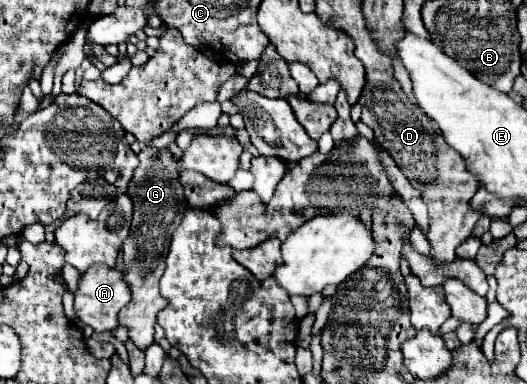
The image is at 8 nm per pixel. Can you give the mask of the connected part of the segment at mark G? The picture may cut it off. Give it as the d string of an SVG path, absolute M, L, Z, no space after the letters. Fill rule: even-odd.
M144 147L138 155L140 167L134 173L134 179L128 187L128 195L134 203L132 231L130 237L122 243L124 257L124 281L132 287L130 303L120 311L120 325L128 329L128 339L142 351L146 351L154 343L154 323L158 311L166 307L166 299L158 291L158 281L164 273L164 259L168 253L168 245L172 239L172 231L180 225L186 213L186 199L182 193L182 185L178 183L178 167L180 163L172 159L168 147Z

